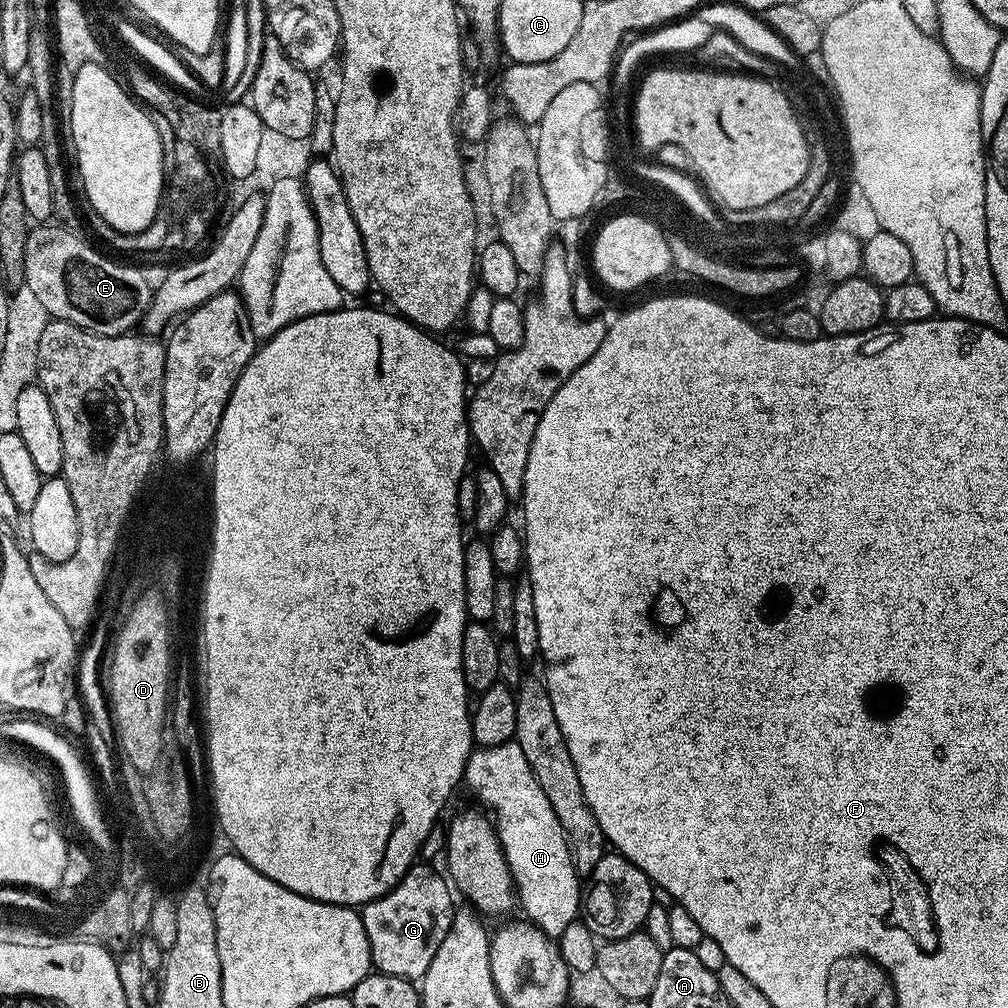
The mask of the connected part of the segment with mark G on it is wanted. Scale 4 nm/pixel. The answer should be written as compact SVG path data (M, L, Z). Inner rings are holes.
M417 862L386 895L363 905L364 929L377 973L416 982L430 970L430 962L434 962L434 954L450 930L454 911L453 889L441 876L427 863Z

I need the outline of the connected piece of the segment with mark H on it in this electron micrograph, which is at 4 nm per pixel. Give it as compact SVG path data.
M510 739L502 746L473 751L464 767L463 783L485 804L485 809L492 808L496 833L512 871L524 916L548 937L560 937L562 930L581 915L582 880L572 864L568 838L535 780L522 748L515 739Z

